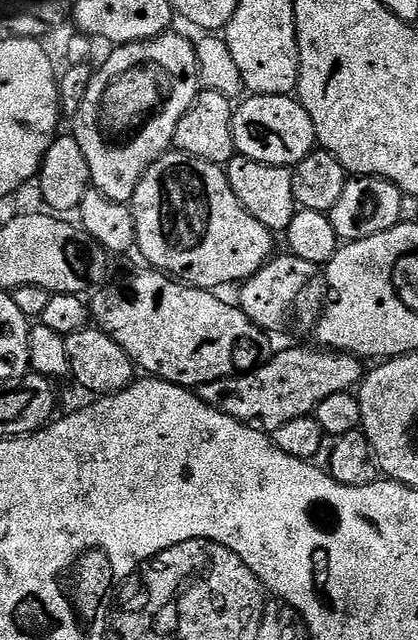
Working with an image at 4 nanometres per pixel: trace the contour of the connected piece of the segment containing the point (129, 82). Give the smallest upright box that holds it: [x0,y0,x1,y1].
[72,33,200,204]

